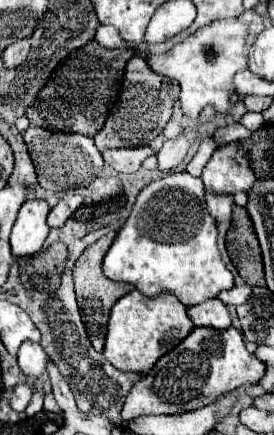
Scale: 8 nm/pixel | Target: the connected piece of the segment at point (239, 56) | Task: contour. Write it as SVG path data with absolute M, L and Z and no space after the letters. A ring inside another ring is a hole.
M238 17L212 21L206 27L200 27L196 33L188 35L182 43L176 43L170 51L148 55L146 61L154 73L176 79L180 83L180 107L186 117L196 121L206 105L212 105L216 113L226 115L232 111L234 103L242 99L234 87L234 75L248 69L248 59L244 55L246 35L248 23Z

